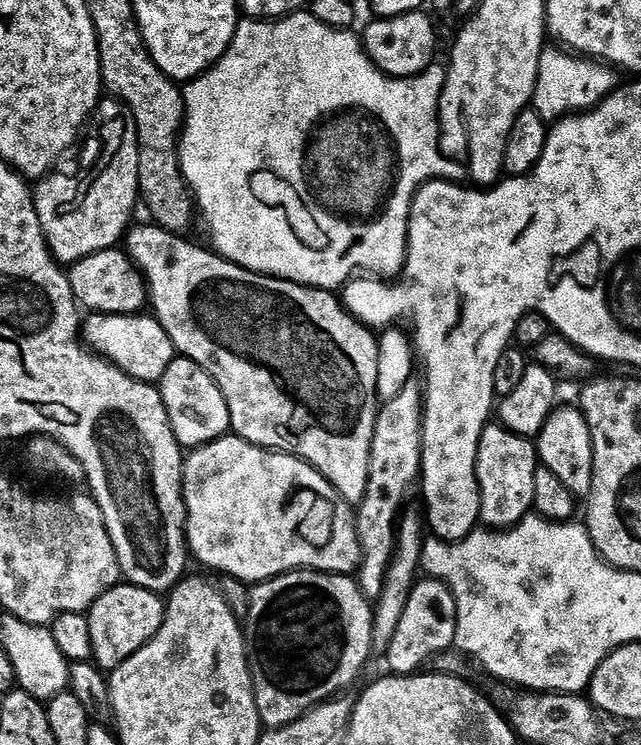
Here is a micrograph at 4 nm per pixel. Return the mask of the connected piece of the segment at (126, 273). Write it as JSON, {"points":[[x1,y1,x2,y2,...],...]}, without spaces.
{"points":[[119,247,107,248,98,254,90,254,71,265,67,273,72,293,81,309,105,316,134,316,145,311,148,299,148,284,127,251]]}

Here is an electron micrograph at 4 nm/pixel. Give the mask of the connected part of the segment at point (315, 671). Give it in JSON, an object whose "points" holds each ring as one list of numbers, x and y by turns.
{"points":[[299,570,286,572,272,580,263,581,251,589,249,616,242,622,244,630,244,645,248,648,248,666,252,670,252,689,258,706,260,723,265,729,295,724,311,710,315,704,328,700,339,688,348,688,360,676,368,655,372,652,372,608,369,599,361,591,359,583,351,575,337,574,335,572,313,572]]}

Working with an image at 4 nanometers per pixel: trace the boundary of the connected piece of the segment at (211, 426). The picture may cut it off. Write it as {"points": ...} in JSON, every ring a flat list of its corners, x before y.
{"points":[[177,358,170,362,168,369,158,381,160,397,166,408,168,421,181,449,195,450,216,440,219,436,229,435,232,423,230,410,222,390,214,378,202,366,187,358]]}

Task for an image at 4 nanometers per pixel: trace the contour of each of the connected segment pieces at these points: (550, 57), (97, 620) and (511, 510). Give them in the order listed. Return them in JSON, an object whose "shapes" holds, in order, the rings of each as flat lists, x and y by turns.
{"shapes":[[[556,46,545,47,540,55,540,69,536,75,536,90,531,93,531,107,545,122,555,122,569,114,587,112,601,104,618,86,617,73,607,63,585,58]],[[121,582,113,588,107,588,93,602,86,616,95,663,101,669,111,670,142,650,142,646,146,646,146,642,150,642,154,634,158,634,164,621,165,607,163,599,159,600,150,589,139,588,136,584]],[[499,422,489,423,485,427,478,442,476,478,480,487,480,519,489,529,511,528,533,511,537,467,538,453,529,437,514,434]]]}

